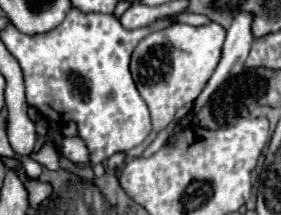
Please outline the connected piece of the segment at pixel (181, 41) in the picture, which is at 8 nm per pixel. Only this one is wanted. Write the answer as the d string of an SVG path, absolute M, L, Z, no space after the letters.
M212 22L202 28L190 28L190 24L172 24L170 28L164 28L162 32L152 32L150 36L146 36L138 42L138 46L132 52L130 72L132 72L132 78L136 82L140 96L144 98L144 102L150 110L152 132L140 146L132 148L130 152L116 152L114 156L110 156L108 158L110 170L122 168L126 158L142 156L142 152L158 136L158 132L164 130L174 120L176 112L182 106L196 100L196 96L206 86L208 78L212 76L212 72L220 60L224 38L226 38L226 30L220 24Z

